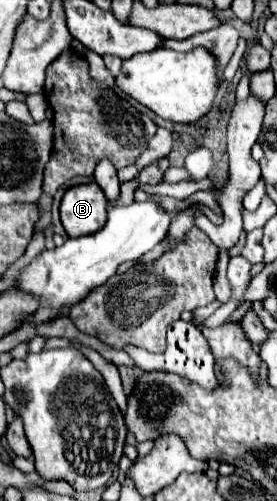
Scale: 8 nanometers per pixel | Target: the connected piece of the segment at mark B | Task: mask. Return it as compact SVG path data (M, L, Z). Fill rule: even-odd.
M96 183L70 187L60 204L60 219L68 237L100 231L106 223L106 197Z

